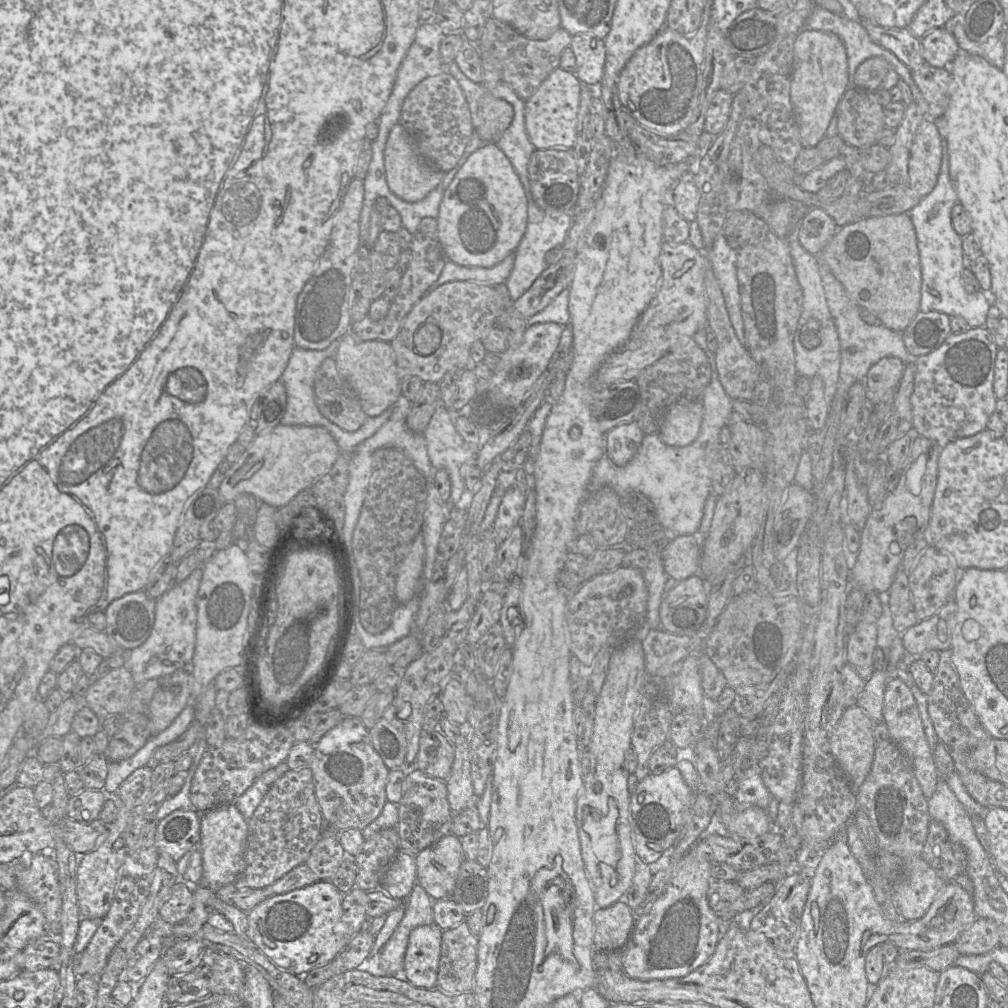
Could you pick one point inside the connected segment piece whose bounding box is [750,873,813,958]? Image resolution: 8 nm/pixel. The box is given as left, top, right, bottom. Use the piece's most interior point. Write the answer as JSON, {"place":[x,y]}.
{"place":[780,920]}

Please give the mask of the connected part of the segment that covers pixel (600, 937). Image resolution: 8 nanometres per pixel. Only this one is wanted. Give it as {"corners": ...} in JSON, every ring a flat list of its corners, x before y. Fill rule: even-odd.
{"corners":[[618,901,607,908,597,908,594,923,595,948,605,951,621,950,631,936,635,912,628,904]]}

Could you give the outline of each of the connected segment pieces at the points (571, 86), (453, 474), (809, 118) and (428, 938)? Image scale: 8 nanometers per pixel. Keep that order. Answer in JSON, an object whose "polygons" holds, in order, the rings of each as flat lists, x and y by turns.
{"polygons":[[[557,67,525,101,525,127,535,149,573,148,577,134,581,82,575,73]],[[443,404,435,409,423,435,432,466,436,470,445,469,449,474,450,502,455,506,467,490,461,467,475,462,478,448,464,441,456,430,454,415]],[[801,30,794,42,790,98,803,147,816,147,825,137,838,103,848,87,846,48,839,36,818,30]],[[433,923,418,926,409,935,403,977,417,988,437,987,442,931]]]}

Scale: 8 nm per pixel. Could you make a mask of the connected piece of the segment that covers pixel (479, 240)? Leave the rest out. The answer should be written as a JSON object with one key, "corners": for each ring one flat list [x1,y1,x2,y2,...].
{"corners":[[484,143,474,151,443,192,437,220,437,240,447,260,461,266,492,267,515,252,526,231,528,201,511,162,496,143]]}

